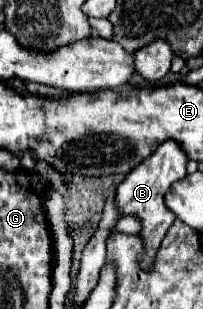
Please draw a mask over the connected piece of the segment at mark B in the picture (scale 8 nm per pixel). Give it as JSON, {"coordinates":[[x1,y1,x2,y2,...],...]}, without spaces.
{"coordinates":[[167,140,155,150,155,154,151,154,151,158,147,158,147,162,143,162,143,166,131,170,131,174,127,174,127,178,117,186,117,204,123,210,123,214,137,214,143,220,143,230,141,230,141,236,145,240,145,256,141,260,143,268,149,268,153,264,159,242,175,222,175,214,171,214,171,210,167,210,167,206,163,204,163,194,175,180,187,176,185,166,187,166,187,154,183,154,179,142]]}

